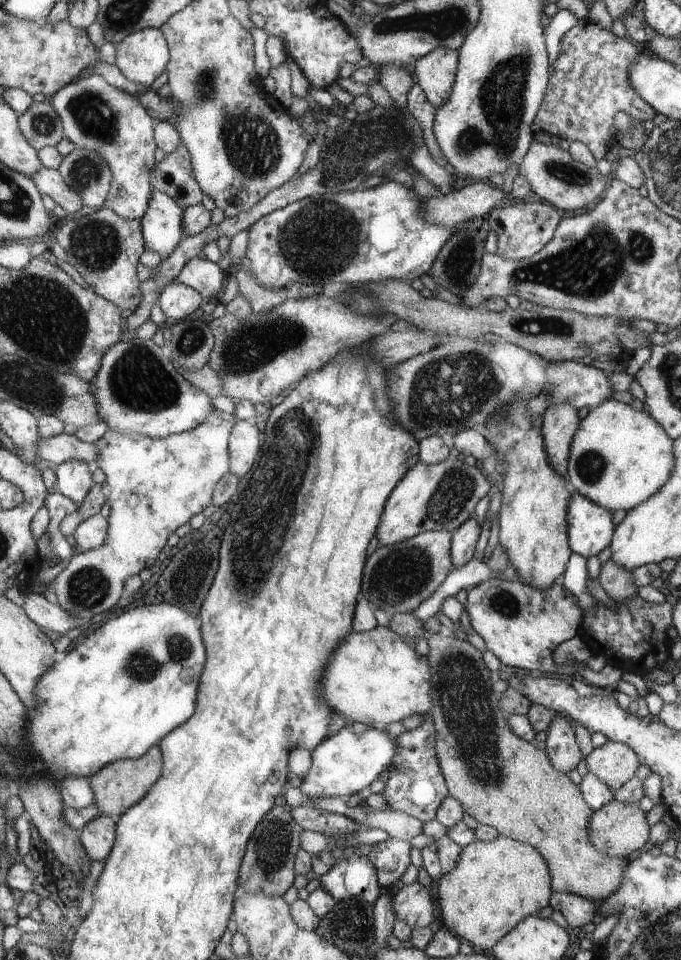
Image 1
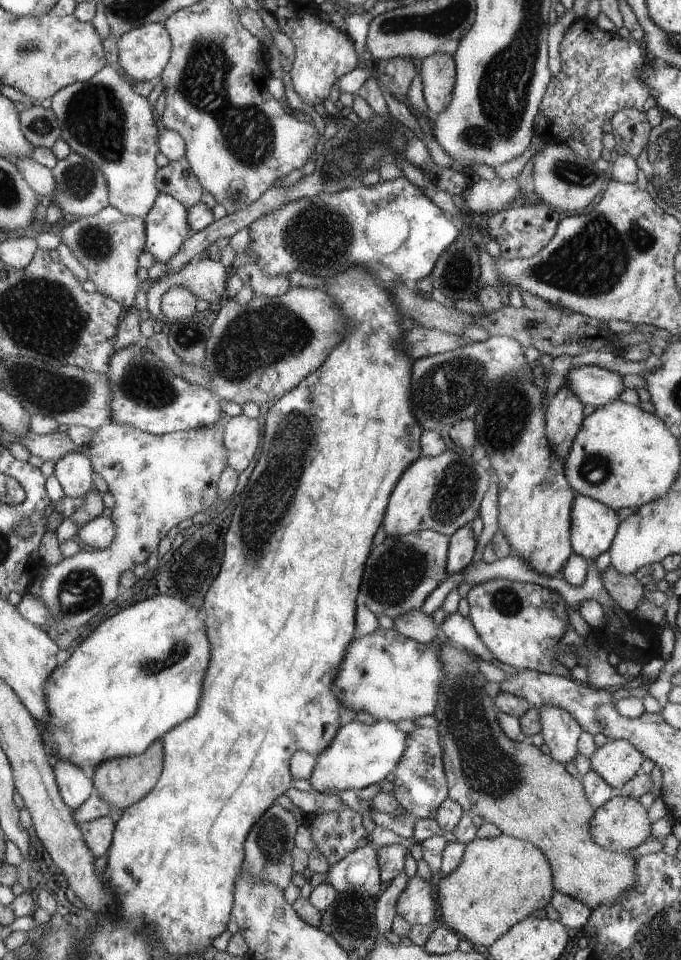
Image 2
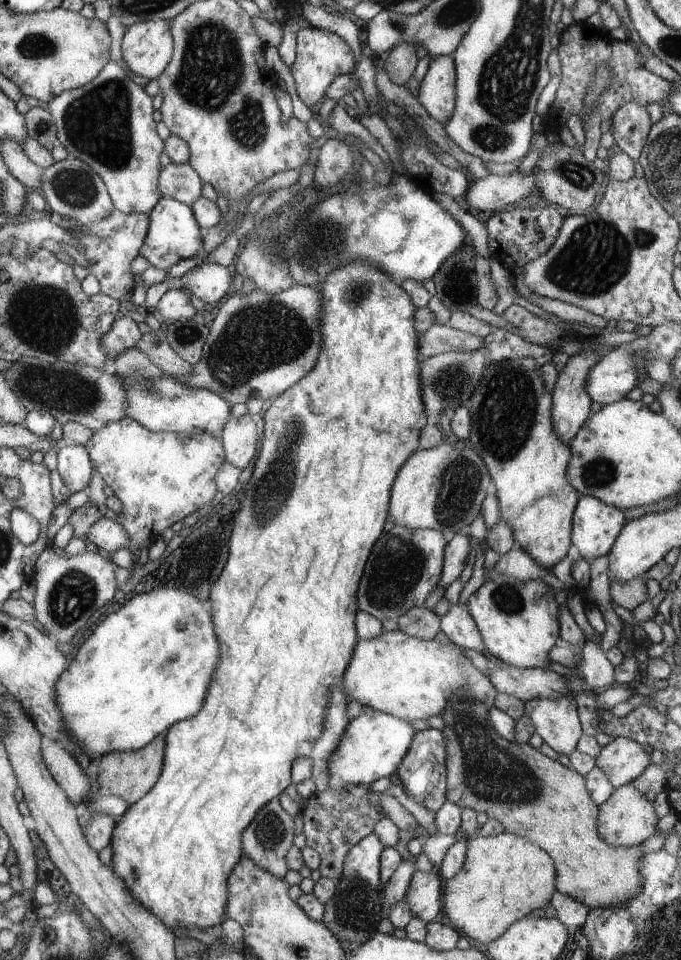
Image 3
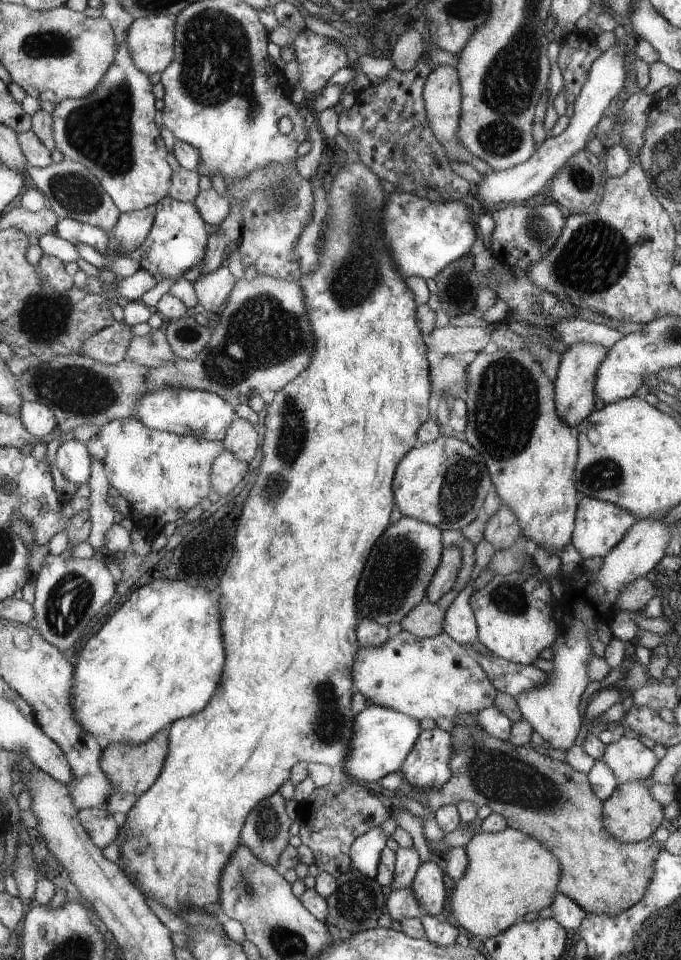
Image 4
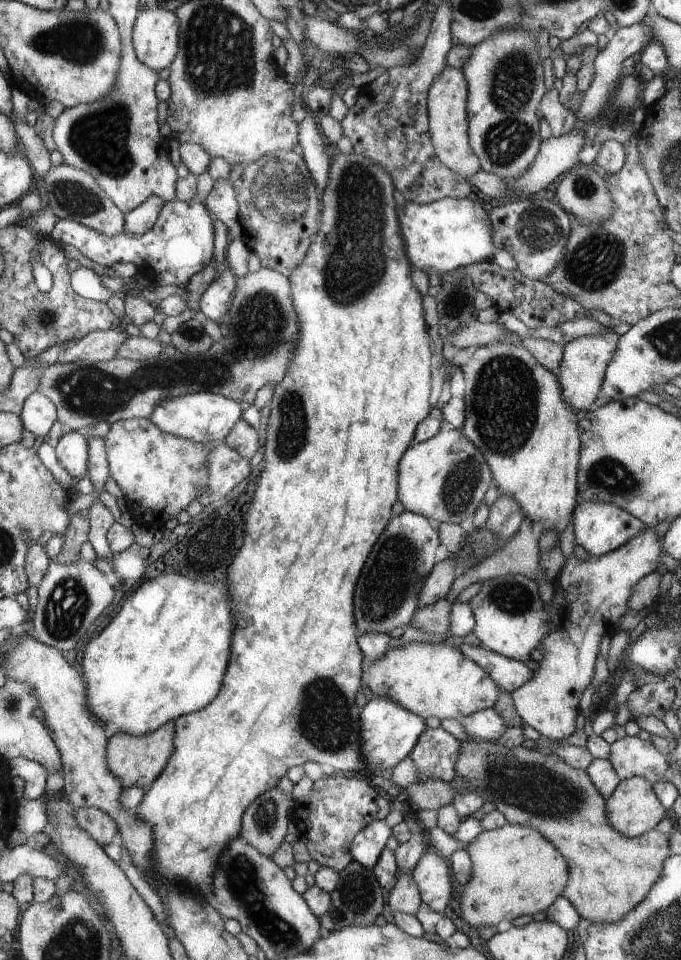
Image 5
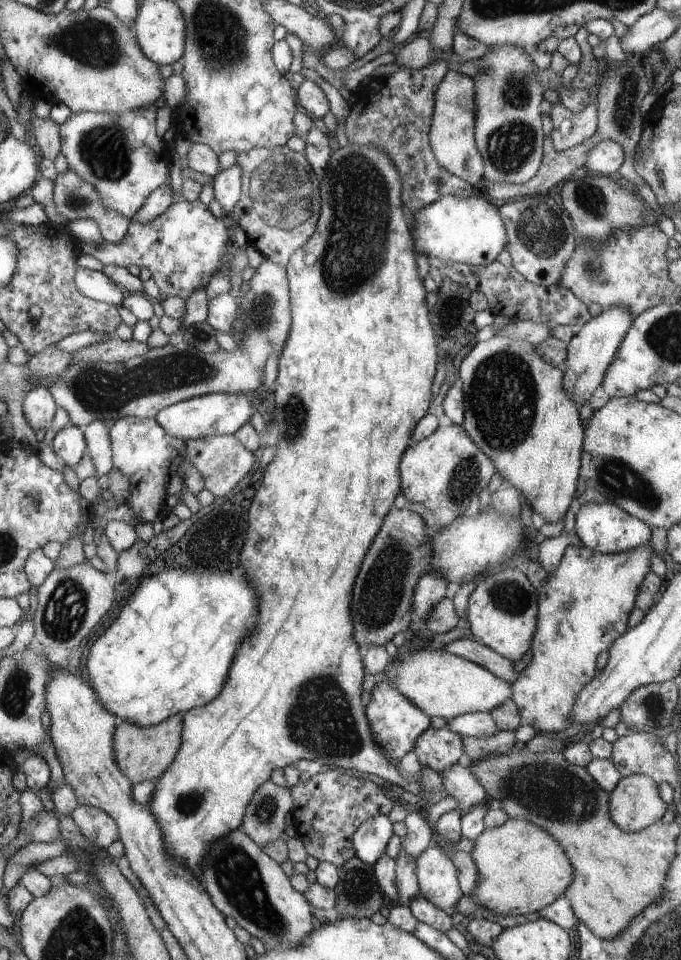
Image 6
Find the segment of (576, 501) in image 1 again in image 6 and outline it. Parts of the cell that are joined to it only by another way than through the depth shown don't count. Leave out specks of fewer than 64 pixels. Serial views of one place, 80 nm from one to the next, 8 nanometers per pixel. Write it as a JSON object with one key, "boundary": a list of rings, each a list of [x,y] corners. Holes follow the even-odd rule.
{"boundary":[[[584,503],[581,504],[575,518],[577,540],[584,547],[595,553],[619,553],[640,545],[648,545],[652,528],[635,516],[630,516],[614,503]]]}

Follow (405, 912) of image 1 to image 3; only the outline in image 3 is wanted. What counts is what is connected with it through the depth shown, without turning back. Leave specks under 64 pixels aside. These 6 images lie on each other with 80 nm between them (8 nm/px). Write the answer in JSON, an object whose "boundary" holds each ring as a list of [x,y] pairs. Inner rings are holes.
{"boundary":[[[416,870],[411,878],[409,891],[404,900],[413,916],[423,920],[426,924],[434,922],[440,912],[443,901],[440,886],[442,884],[433,870],[428,873]]]}

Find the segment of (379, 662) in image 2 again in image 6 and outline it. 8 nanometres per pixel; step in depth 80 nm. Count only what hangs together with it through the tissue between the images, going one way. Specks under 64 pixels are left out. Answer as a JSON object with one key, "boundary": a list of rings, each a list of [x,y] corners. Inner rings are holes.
{"boundary":[[[442,648],[414,650],[391,658],[383,670],[382,680],[390,683],[431,718],[442,716],[447,721],[466,713],[490,712],[512,698],[513,694],[513,685],[498,678],[486,667]]]}

